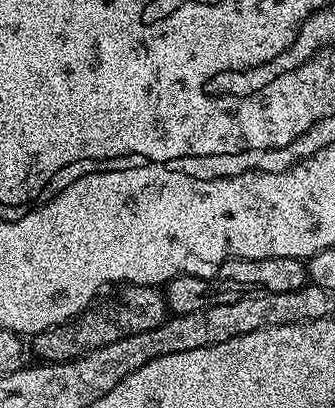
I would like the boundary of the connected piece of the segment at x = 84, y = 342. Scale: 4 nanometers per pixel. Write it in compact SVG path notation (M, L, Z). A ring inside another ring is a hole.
M129 284L122 290L125 291L118 298L113 298L102 306L94 304L83 313L75 315L70 322L32 335L32 353L34 350L41 362L70 362L87 356L87 352L95 352L95 348L107 348L107 344L115 344L115 340L135 336L135 332L147 332L151 328L159 328L159 324L165 322L167 317L165 295L158 287Z

